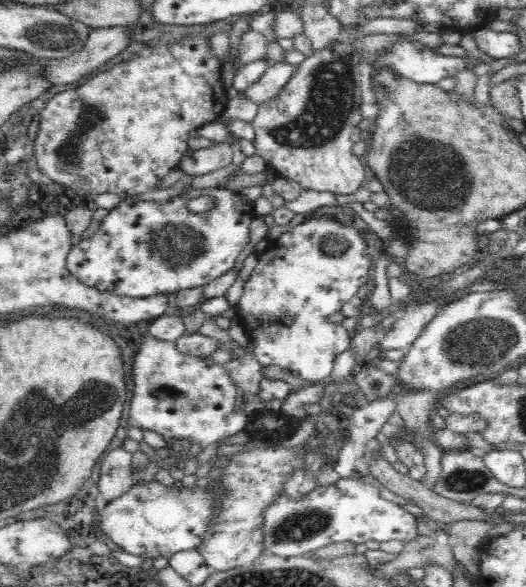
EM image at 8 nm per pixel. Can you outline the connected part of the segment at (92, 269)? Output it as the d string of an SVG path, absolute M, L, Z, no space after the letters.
M219 187L219 190L211 196L217 202L215 208L203 214L193 214L185 202L181 204L181 195L168 201L139 200L137 196L119 200L119 204L108 211L100 222L99 230L91 238L72 246L66 260L69 272L79 282L101 292L133 298L169 294L209 284L235 266L241 250L249 244L249 225L256 216L253 201L225 187Z

